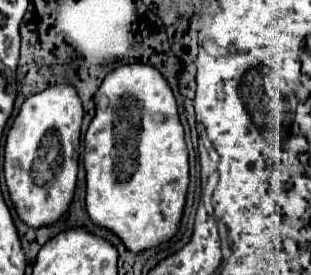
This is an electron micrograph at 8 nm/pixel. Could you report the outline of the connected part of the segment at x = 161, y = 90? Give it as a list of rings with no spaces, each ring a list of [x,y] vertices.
[[[123,64],[111,70],[95,94],[95,116],[85,134],[87,212],[99,226],[113,230],[131,252],[169,240],[181,222],[189,186],[189,152],[177,100],[165,76],[149,64]]]

